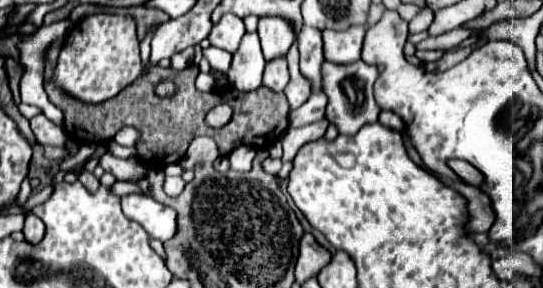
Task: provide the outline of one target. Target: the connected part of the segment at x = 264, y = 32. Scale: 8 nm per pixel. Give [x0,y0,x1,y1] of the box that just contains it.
[258,18,294,62]

